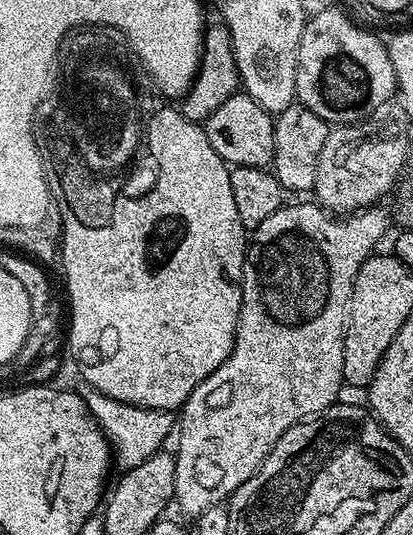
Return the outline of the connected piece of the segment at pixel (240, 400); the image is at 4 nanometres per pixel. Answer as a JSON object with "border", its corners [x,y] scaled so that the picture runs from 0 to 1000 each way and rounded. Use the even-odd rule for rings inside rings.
{"border":[[[688,379],[683,389],[673,389],[632,422],[613,428],[603,441],[598,458],[598,480],[588,492],[588,555],[584,557],[584,579],[579,581],[579,600],[574,602],[574,624],[564,639],[564,654],[467,736],[443,753],[438,776],[429,785],[429,815],[433,807],[433,839],[421,839],[424,854],[424,931],[421,940],[433,942],[433,950],[448,963],[477,968],[496,953],[516,946],[557,936],[559,927],[593,903],[632,871],[637,858],[671,834],[671,819],[690,811],[709,794],[729,785],[768,778],[823,746],[821,731],[835,725],[831,708],[831,619],[840,615],[840,576],[850,570],[850,551],[855,535],[864,520],[864,505],[910,469],[918,447],[937,434],[937,396],[927,385],[901,385],[881,389],[874,396],[823,407],[804,400],[770,379],[753,381],[705,381]]]}

